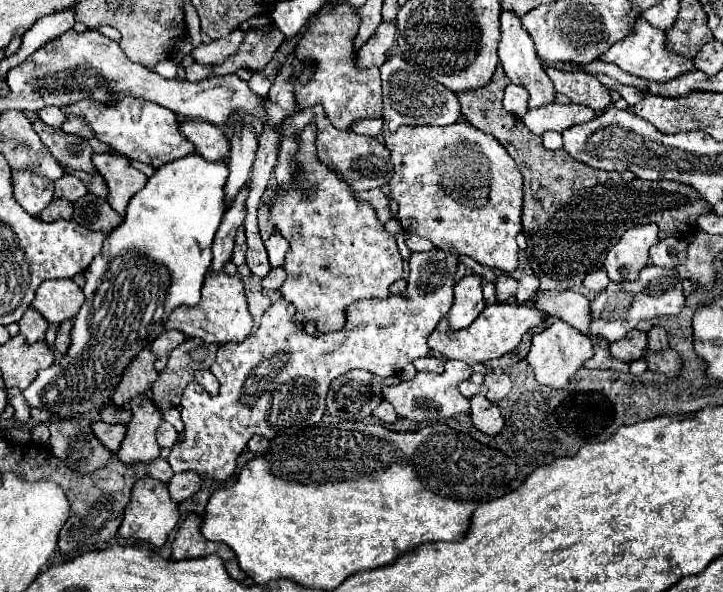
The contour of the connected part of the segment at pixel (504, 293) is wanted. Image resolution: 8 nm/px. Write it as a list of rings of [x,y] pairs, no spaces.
[[[499,275],[495,281],[495,295],[497,301],[509,301],[517,291],[517,281],[509,275]]]

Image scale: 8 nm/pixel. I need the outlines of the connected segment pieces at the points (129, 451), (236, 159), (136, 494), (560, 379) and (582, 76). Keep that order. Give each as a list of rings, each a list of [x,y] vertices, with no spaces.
[[[145,395],[131,399],[131,413],[133,417],[127,425],[121,449],[117,451],[117,459],[121,463],[151,463],[161,451],[155,441],[155,429],[161,423],[161,413]]]
[[[249,127],[239,129],[231,137],[231,153],[229,153],[229,159],[227,159],[229,177],[227,177],[227,183],[225,183],[225,205],[227,207],[235,201],[241,187],[249,181],[255,151],[257,151],[257,139],[255,139],[255,133]]]
[[[145,477],[137,481],[133,487],[131,501],[125,507],[123,523],[119,527],[119,537],[121,539],[139,539],[139,541],[147,541],[153,547],[163,547],[163,543],[167,541],[167,533],[177,525],[177,521],[179,521],[177,503],[171,501],[167,487],[161,481]]]
[[[555,319],[553,325],[549,325],[547,329],[543,329],[541,333],[533,335],[531,341],[531,351],[527,353],[527,363],[531,365],[537,383],[551,387],[551,389],[563,389],[569,379],[577,373],[577,369],[591,359],[593,355],[593,343],[587,335],[583,335],[581,331],[577,331],[575,327],[563,323],[561,319]]]
[[[547,65],[545,73],[555,85],[557,93],[563,93],[571,99],[571,103],[585,105],[593,111],[605,111],[613,105],[611,101],[611,89],[605,87],[595,75],[583,73],[583,71],[561,71],[557,67]]]

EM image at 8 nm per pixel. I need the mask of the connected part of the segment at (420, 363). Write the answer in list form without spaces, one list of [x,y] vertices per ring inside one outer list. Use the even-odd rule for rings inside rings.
[[[427,355],[423,359],[415,359],[413,361],[417,371],[431,371],[431,373],[443,373],[443,361],[439,361],[433,355]]]

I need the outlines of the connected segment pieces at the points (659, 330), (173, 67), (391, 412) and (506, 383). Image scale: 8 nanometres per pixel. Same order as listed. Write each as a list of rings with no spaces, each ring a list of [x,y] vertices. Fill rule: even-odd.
[[[653,325],[647,335],[649,335],[649,345],[647,345],[647,347],[649,347],[651,351],[667,349],[669,339],[667,339],[667,331],[665,331],[661,325]]]
[[[172,59],[159,62],[153,71],[163,77],[177,77],[177,65]]]
[[[383,401],[375,411],[373,411],[375,417],[379,417],[383,423],[395,423],[399,419],[399,415],[395,415],[395,409],[391,407],[391,403]]]
[[[495,371],[493,373],[487,373],[485,375],[485,381],[483,381],[483,387],[485,387],[485,397],[489,401],[499,401],[503,399],[512,388],[512,381],[505,373],[497,375]]]

